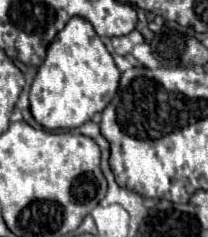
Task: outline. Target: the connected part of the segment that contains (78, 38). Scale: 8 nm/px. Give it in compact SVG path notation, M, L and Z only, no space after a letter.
M73 17L47 49L47 57L31 83L31 115L47 131L73 129L87 123L95 113L101 113L117 93L117 87L119 69L111 53L105 49L91 23Z

